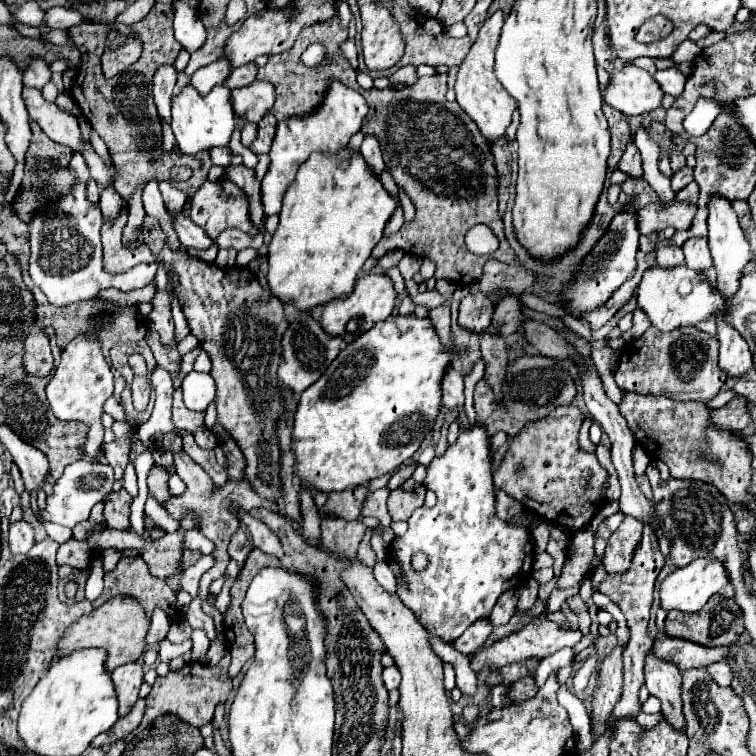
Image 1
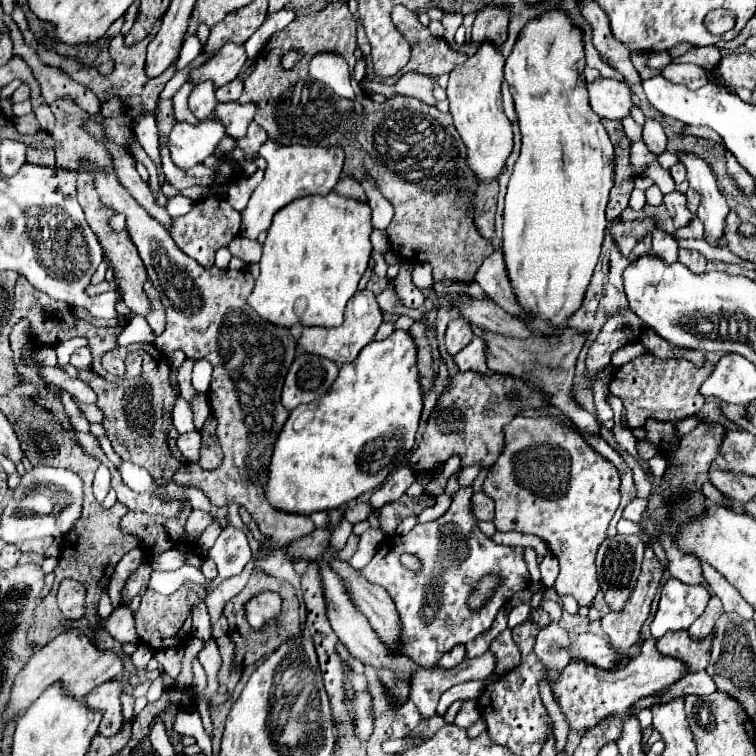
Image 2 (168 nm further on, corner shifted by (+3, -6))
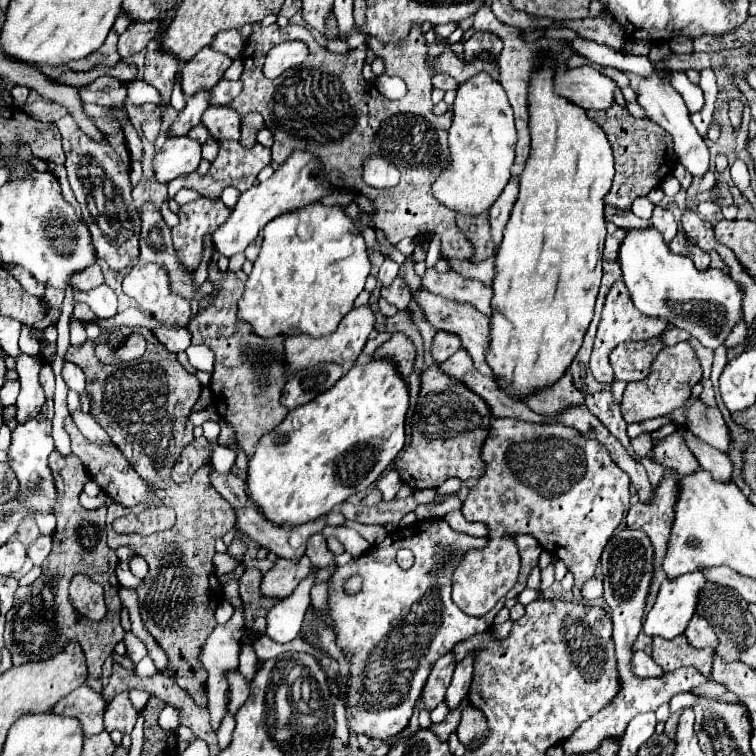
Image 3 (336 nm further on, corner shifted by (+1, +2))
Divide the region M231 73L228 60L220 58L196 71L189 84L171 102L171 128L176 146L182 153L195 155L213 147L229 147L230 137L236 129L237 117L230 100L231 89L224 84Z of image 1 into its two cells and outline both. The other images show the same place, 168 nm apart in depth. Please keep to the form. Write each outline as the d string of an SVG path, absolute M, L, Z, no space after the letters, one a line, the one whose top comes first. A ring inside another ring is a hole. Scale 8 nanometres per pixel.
M220 58L218 61L211 63L208 66L201 67L190 78L189 85L192 85L196 91L199 91L200 96L208 95L212 88L223 85L231 73L230 63L228 60Z
M187 84L183 91L173 98L171 102L171 128L174 131L174 137L176 137L176 146L182 153L195 155L195 153L213 149L217 146L229 147L230 137L232 137L237 125L237 117L234 114L234 108L232 108L230 93L231 89L228 89L225 85L218 85L212 88L208 95L200 96L199 91L196 91L192 85Z

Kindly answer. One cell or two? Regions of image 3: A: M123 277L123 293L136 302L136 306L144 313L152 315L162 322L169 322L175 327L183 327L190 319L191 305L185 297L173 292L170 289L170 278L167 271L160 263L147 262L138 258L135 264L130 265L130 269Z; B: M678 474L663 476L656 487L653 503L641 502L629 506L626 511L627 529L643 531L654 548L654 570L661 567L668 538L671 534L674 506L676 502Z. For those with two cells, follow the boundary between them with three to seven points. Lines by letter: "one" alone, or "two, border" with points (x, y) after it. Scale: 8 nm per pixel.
A: one
B: one

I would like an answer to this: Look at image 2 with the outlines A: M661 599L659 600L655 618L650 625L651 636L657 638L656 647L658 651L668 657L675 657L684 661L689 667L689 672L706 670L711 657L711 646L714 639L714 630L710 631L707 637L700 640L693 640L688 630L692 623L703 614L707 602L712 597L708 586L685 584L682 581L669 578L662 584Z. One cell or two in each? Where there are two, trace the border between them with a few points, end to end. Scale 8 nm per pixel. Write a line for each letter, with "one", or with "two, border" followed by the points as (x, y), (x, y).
A: two, border (687, 630), (669, 629), (657, 640)

